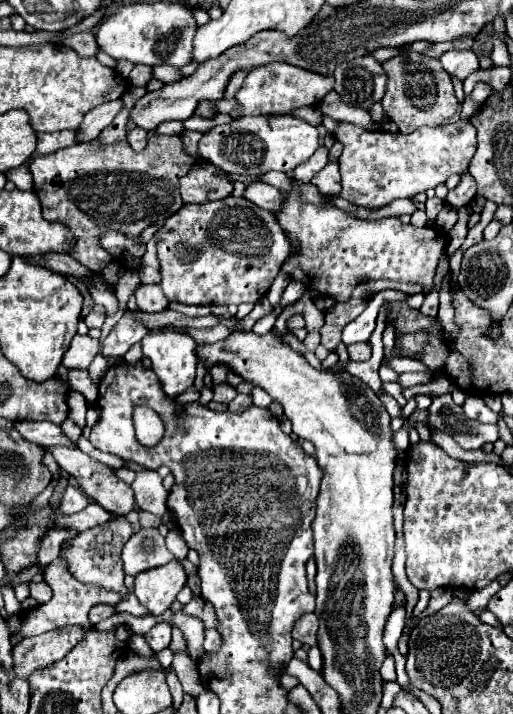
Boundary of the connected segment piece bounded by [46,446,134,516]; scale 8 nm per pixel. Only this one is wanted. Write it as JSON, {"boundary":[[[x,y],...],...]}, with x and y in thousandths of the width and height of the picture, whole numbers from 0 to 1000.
{"boundary":[[[105,625],[105,627],[90,627],[90,630],[97,630],[105,636],[113,653],[125,661],[133,661],[136,667],[144,667],[152,672],[156,686],[164,686],[164,692],[175,695],[187,706],[195,706],[207,717],[214,717],[222,723],[246,723],[246,720],[253,720],[261,714],[261,689],[257,689],[257,683],[246,675],[230,672],[222,658],[214,658],[207,650],[179,644],[172,636],[156,633],[152,627],[133,627],[133,625],[109,627]]]}

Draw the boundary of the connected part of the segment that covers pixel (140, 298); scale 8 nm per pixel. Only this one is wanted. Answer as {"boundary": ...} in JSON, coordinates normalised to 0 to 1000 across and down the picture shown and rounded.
{"boundary":[[[296,401],[296,403],[269,403],[265,406],[265,423],[273,429],[277,437],[316,437],[327,429],[327,420],[316,409],[312,401]]]}

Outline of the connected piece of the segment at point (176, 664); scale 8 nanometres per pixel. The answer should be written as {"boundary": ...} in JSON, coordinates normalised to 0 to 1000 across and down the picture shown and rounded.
{"boundary":[[[359,913],[339,916],[335,936],[343,938],[343,947],[355,955],[359,969],[366,969],[374,975],[386,975],[390,969],[398,969],[398,961],[390,958],[390,947],[382,941],[382,927],[370,919],[363,919]]]}

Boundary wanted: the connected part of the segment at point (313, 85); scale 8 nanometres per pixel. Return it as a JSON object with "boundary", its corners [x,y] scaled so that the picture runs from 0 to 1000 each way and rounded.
{"boundary":[[[530,87],[522,92],[507,92],[491,98],[480,106],[468,129],[460,132],[464,151],[452,154],[448,162],[464,165],[464,162],[483,162],[483,160],[569,160],[581,151],[616,148],[647,123],[651,123],[647,106],[624,106],[593,95]]]}

